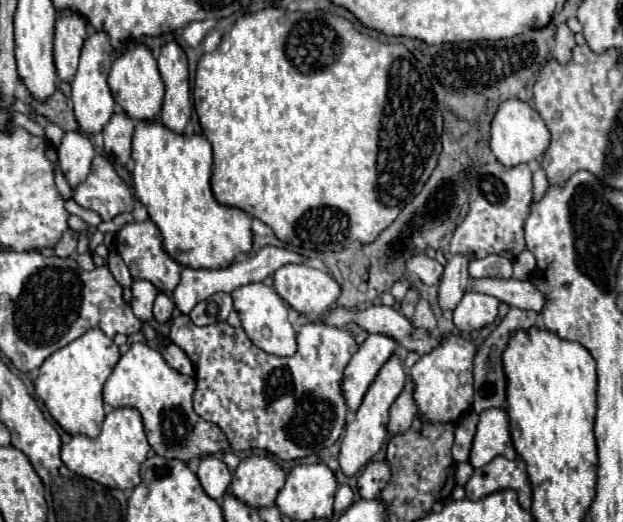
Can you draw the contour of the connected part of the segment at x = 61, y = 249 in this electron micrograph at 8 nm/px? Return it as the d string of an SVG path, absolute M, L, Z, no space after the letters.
M68 229L64 235L62 235L62 239L60 239L60 243L56 245L56 255L58 257L70 257L74 251L76 251L76 241L78 241L78 233L76 231L72 231L72 229Z

